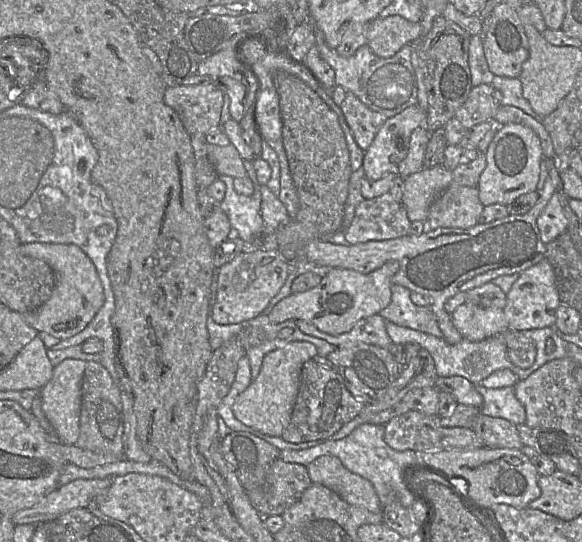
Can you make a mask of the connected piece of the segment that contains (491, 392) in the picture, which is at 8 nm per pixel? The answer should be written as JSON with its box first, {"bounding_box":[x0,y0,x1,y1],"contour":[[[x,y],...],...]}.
{"bounding_box":[475,384,526,425],"contour":[[[482,384],[475,387],[483,397],[480,413],[506,419],[514,425],[525,424],[526,411],[516,398],[513,387],[486,388]]]}

